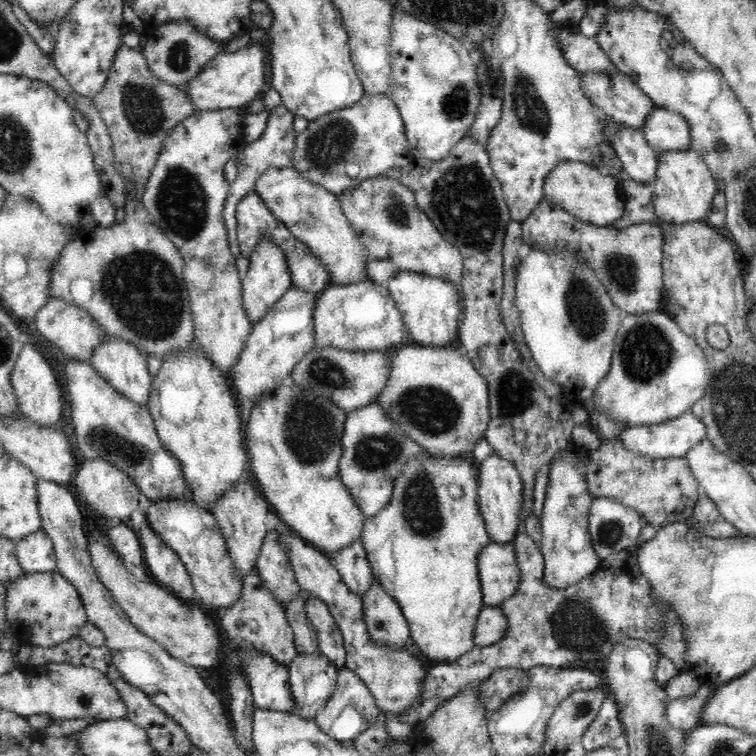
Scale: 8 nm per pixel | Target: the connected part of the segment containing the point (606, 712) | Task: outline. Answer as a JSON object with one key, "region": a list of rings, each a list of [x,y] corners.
{"region":[[[605,699],[594,722],[583,734],[581,743],[587,751],[594,751],[606,746],[611,740],[624,733],[616,701]]]}

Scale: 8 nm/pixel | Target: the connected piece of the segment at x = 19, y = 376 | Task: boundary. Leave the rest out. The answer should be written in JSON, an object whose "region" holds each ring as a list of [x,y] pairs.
{"region":[[[32,344],[22,348],[12,371],[11,383],[22,416],[44,428],[60,423],[64,404],[62,403],[62,391],[60,391],[60,385],[56,379],[56,372],[40,351]]]}

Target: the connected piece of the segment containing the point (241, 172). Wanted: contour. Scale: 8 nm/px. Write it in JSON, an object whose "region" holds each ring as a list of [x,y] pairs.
{"region":[[[283,104],[273,107],[267,118],[266,127],[259,139],[254,142],[246,143],[244,148],[237,152],[237,177],[230,184],[229,193],[224,203],[223,219],[227,230],[227,241],[232,251],[234,260],[241,256],[237,241],[237,205],[243,196],[250,191],[254,191],[256,180],[264,174],[268,168],[291,166],[292,149],[295,145],[297,130],[294,128],[295,114],[290,112]]]}

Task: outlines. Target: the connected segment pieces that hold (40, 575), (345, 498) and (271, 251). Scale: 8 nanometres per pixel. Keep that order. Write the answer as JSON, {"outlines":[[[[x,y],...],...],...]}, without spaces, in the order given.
{"outlines":[[[[58,570],[34,573],[24,572],[22,576],[19,576],[14,582],[10,582],[6,586],[4,607],[6,607],[6,619],[8,619],[12,632],[17,635],[17,640],[33,646],[48,648],[62,644],[67,640],[78,637],[80,629],[87,623],[87,614],[79,592]]],[[[287,379],[287,382],[283,383],[278,390],[272,392],[272,394],[264,394],[262,400],[258,400],[258,404],[256,404],[256,407],[250,412],[250,417],[247,420],[248,425],[245,429],[246,452],[250,458],[248,461],[248,473],[252,474],[253,478],[256,478],[256,484],[261,489],[263,497],[269,502],[270,508],[277,514],[282,523],[290,527],[295,533],[298,533],[300,538],[303,538],[306,543],[319,549],[329,557],[336,555],[339,552],[338,550],[350,546],[352,542],[356,542],[358,538],[361,538],[361,532],[363,531],[365,523],[364,513],[362,513],[349,491],[346,490],[346,487],[342,484],[341,476],[338,473],[339,462],[343,453],[341,438],[347,416],[348,413],[338,408],[331,398],[326,398],[318,394],[316,390],[298,385],[296,382],[290,383],[289,379]]],[[[262,235],[249,256],[250,264],[246,276],[242,278],[242,301],[250,323],[256,324],[279,302],[288,290],[294,288],[292,274],[288,268],[285,254],[280,247],[267,236]]]]}

